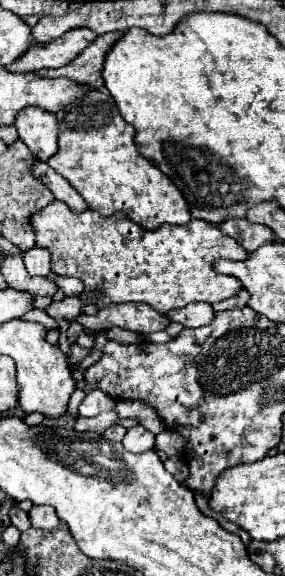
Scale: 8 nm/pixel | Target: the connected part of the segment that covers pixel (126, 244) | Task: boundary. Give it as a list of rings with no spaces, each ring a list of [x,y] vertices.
[[[53,201],[31,217],[31,225],[37,233],[37,247],[51,251],[53,273],[83,281],[83,305],[103,309],[127,301],[159,303],[151,307],[169,313],[197,301],[217,303],[243,289],[235,277],[213,271],[213,263],[217,259],[245,261],[249,253],[235,239],[223,235],[219,227],[199,219],[191,219],[181,227],[161,225],[155,231],[145,231],[123,213],[113,217],[101,217],[91,209],[73,213],[61,201]]]

